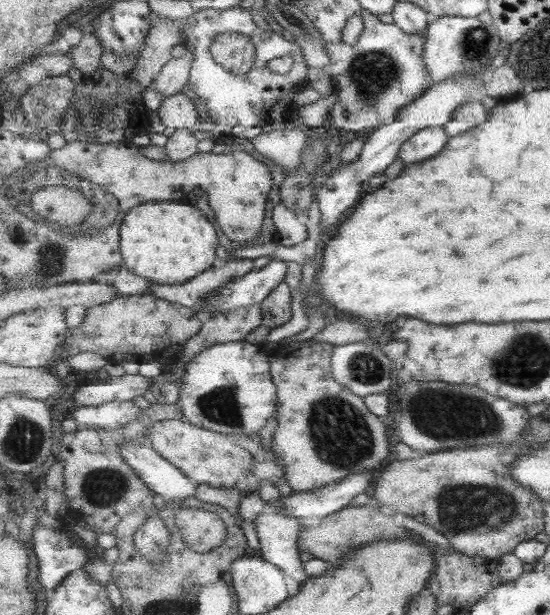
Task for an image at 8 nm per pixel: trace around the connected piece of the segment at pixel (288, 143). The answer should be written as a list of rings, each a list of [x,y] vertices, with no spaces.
[[[275,126],[271,132],[259,134],[251,140],[254,154],[264,161],[277,162],[287,176],[293,168],[301,166],[303,150],[309,144],[304,128],[291,130],[282,126]]]

